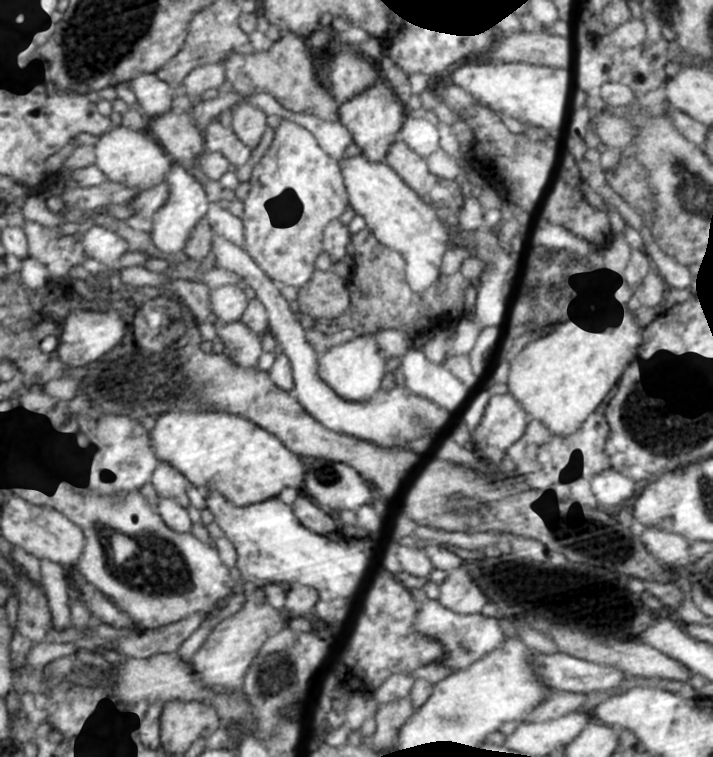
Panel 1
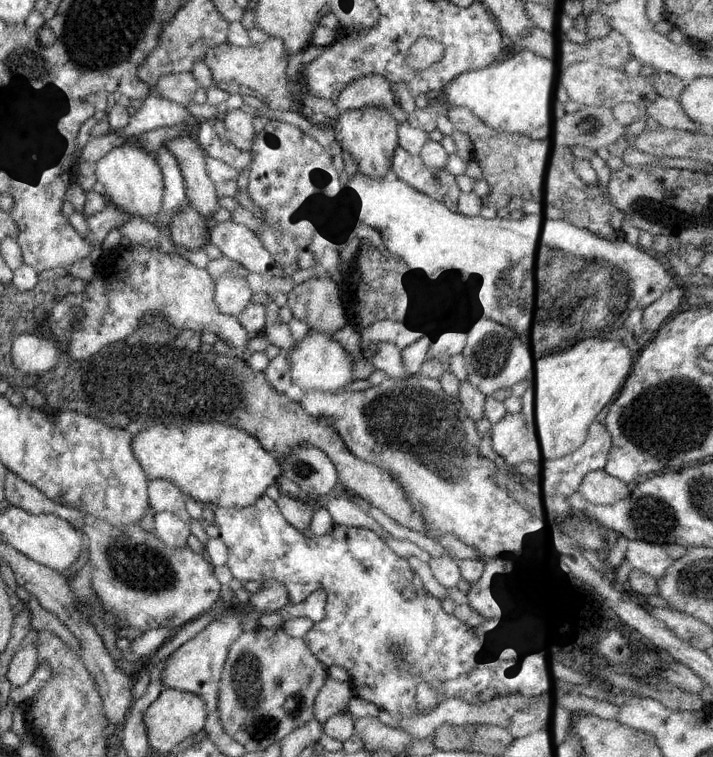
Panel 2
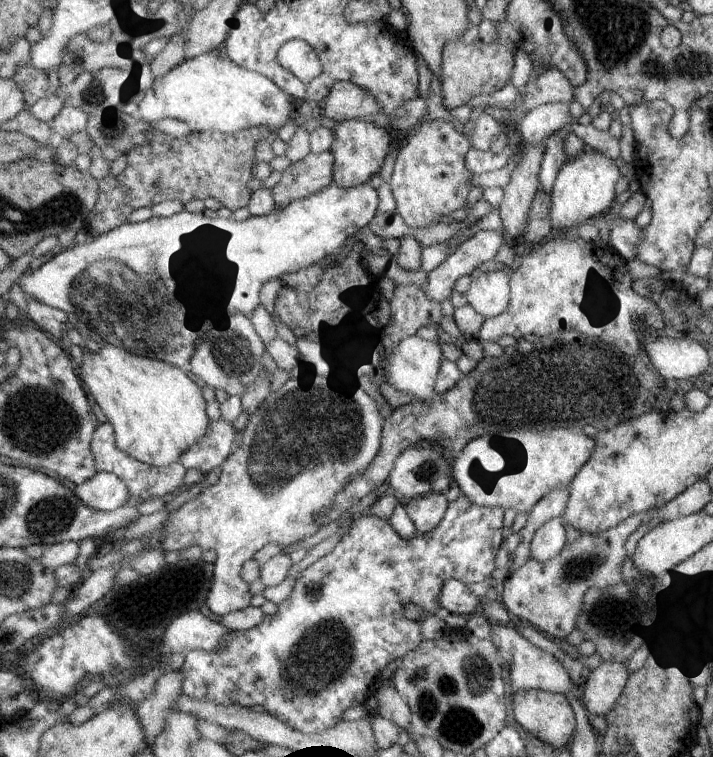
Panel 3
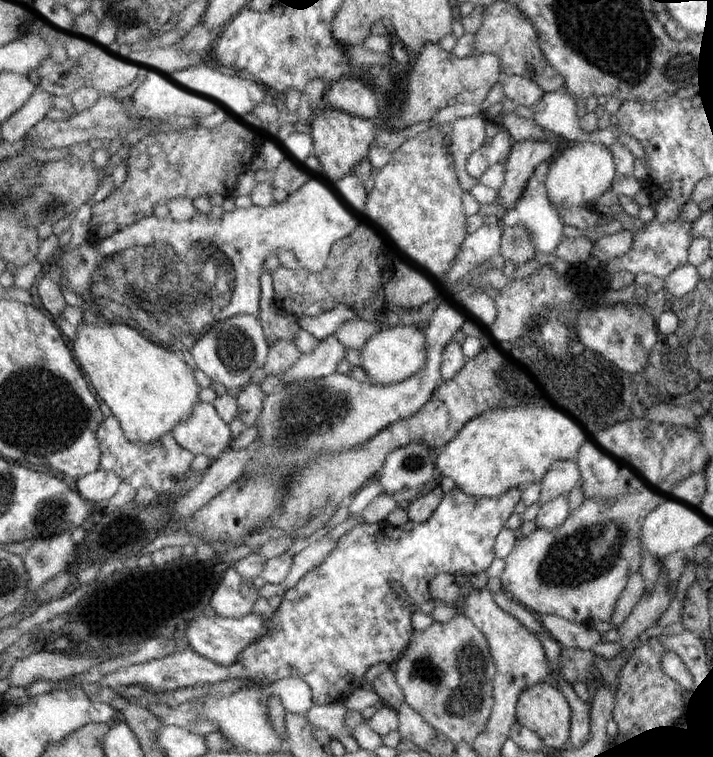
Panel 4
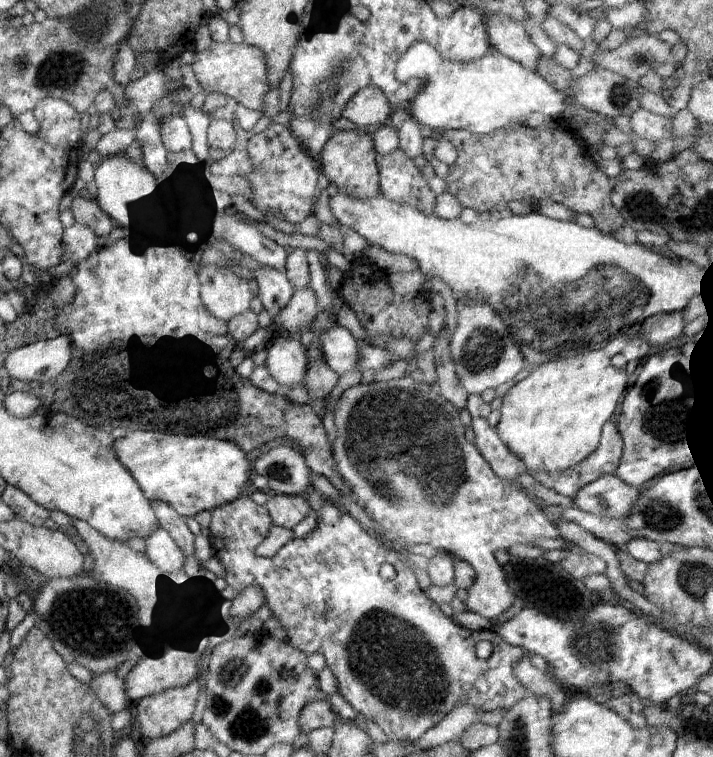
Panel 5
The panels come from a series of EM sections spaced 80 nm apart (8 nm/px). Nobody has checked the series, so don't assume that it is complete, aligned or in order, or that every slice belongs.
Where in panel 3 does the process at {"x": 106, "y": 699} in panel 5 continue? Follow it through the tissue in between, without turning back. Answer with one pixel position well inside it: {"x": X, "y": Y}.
{"x": 599, "y": 690}

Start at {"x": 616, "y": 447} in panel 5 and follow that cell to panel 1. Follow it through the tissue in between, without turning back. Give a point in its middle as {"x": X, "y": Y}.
{"x": 542, "y": 457}

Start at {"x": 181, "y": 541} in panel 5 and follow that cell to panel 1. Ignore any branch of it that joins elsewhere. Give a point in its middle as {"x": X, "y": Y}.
{"x": 168, "y": 481}

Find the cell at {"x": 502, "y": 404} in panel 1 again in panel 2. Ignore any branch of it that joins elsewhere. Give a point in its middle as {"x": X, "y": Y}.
{"x": 511, "y": 438}

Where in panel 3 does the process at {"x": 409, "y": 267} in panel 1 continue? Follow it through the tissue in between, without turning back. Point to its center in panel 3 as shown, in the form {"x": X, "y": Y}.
{"x": 155, "y": 287}

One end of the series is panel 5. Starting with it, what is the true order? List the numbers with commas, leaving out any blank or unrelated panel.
5, 3, 2, 4, 1

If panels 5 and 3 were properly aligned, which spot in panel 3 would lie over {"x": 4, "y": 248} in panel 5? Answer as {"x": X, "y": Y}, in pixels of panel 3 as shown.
{"x": 708, "y": 248}

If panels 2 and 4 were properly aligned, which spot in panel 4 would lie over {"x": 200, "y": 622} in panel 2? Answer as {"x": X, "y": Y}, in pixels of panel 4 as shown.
{"x": 522, "y": 615}

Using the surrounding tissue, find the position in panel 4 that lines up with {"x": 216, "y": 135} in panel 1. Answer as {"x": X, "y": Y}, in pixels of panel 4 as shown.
{"x": 496, "y": 142}

